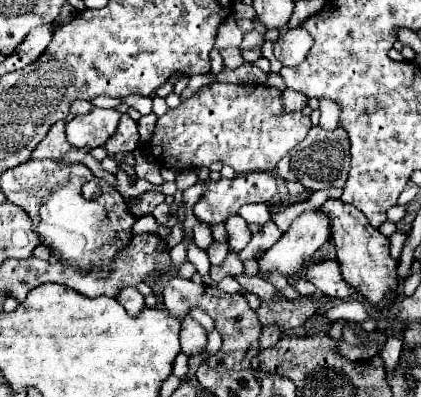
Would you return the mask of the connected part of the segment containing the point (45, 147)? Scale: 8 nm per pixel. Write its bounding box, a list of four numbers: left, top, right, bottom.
[34,121,116,187]

